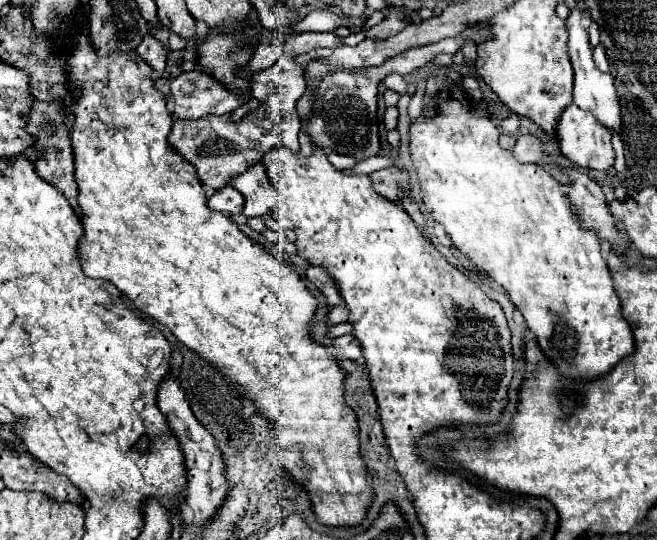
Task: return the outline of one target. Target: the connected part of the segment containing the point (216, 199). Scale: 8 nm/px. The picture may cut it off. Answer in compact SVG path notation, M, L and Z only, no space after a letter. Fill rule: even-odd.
M223 187L213 193L213 197L207 201L211 211L219 211L225 215L235 215L241 213L243 209L243 195L235 187Z

